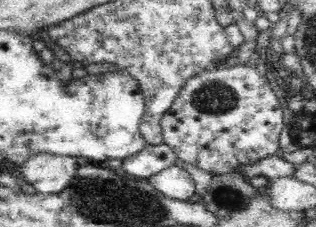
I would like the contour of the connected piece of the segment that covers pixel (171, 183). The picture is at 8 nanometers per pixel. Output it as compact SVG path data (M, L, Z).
M177 165L158 171L148 181L159 193L182 202L188 201L196 193L195 181L191 175Z

